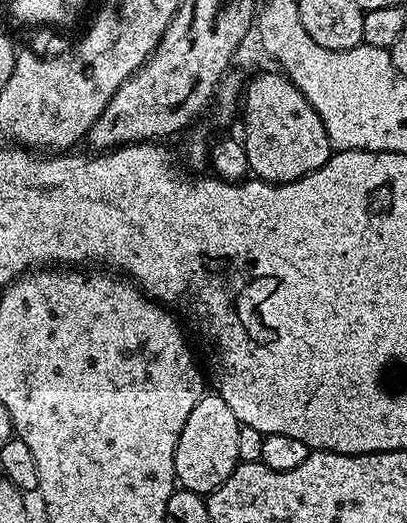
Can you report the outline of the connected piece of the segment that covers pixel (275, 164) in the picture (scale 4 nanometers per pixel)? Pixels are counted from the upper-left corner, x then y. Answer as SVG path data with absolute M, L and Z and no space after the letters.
M281 71L262 72L250 85L245 85L244 95L240 100L242 108L242 133L240 139L244 150L248 154L248 166L251 173L259 180L266 180L270 184L287 184L293 180L304 178L320 166L330 161L332 149L328 130L324 130L324 122L320 122L320 114L312 110L308 98Z

